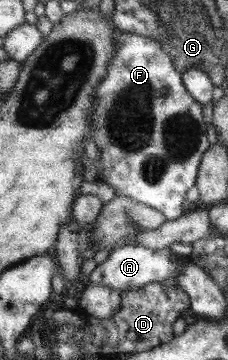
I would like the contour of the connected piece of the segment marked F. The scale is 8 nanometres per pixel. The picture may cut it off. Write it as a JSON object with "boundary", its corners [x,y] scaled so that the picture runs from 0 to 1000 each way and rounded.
{"boundary":[[[522,89],[509,108],[500,161],[456,217],[412,253],[399,297],[395,383],[434,414],[425,475],[434,500],[500,519],[504,544],[566,547],[623,569],[711,589],[732,611],[798,600],[798,558],[816,533],[851,519],[873,486],[890,431],[921,414],[904,386],[904,342],[886,325],[886,289],[860,278],[803,231],[803,208],[711,128],[658,103]]]}

